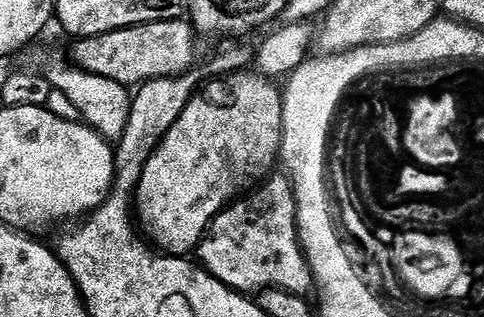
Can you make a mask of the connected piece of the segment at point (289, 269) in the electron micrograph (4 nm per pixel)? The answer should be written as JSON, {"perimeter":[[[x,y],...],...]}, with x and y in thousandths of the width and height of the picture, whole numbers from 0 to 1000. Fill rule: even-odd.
{"perimeter":[[[556,552],[535,590],[446,678],[401,795],[413,804],[421,855],[481,921],[535,927],[550,909],[579,909],[626,937],[647,918],[649,886],[612,719],[610,599],[593,552],[570,552]]]}

